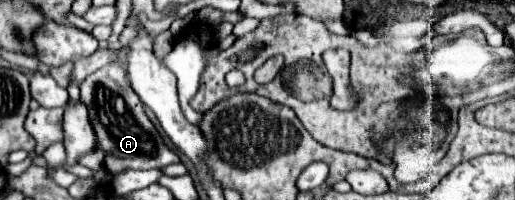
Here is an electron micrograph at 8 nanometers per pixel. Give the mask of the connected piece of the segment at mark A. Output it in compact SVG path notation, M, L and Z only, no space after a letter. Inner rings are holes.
M116 62L96 70L84 80L84 84L80 86L80 102L88 108L90 124L96 132L98 146L106 152L104 164L112 174L124 172L128 168L148 170L180 162L180 158L162 142L160 134L148 120L144 106L140 104L140 98L130 88L124 70Z

